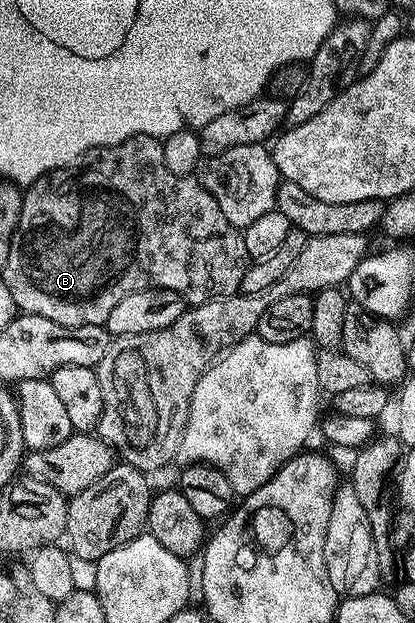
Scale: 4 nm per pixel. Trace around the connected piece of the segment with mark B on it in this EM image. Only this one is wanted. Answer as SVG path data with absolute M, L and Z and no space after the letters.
M138 134L129 140L117 143L116 146L102 146L93 151L94 157L99 158L94 160L93 166L97 170L97 177L95 177L96 194L84 194L81 189L71 188L71 190L39 190L40 188L27 188L22 191L21 198L21 216L19 217L19 229L17 231L17 262L19 258L19 290L17 286L17 310L19 314L36 314L37 316L45 316L45 320L53 320L62 326L102 326L109 320L109 312L113 312L113 307L121 301L125 296L129 296L129 292L141 292L145 288L149 288L147 282L155 282L155 230L159 230L159 284L157 288L169 288L169 292L177 292L183 297L184 303L191 306L200 306L214 298L224 298L230 294L240 293L239 285L245 276L249 265L249 259L245 252L245 240L243 239L240 227L229 224L229 220L225 220L225 216L221 212L221 208L217 208L217 200L211 195L206 185L202 181L199 182L195 176L174 175L169 170L168 165L165 164L165 152L163 151L163 143L158 138L153 136L145 136Z

